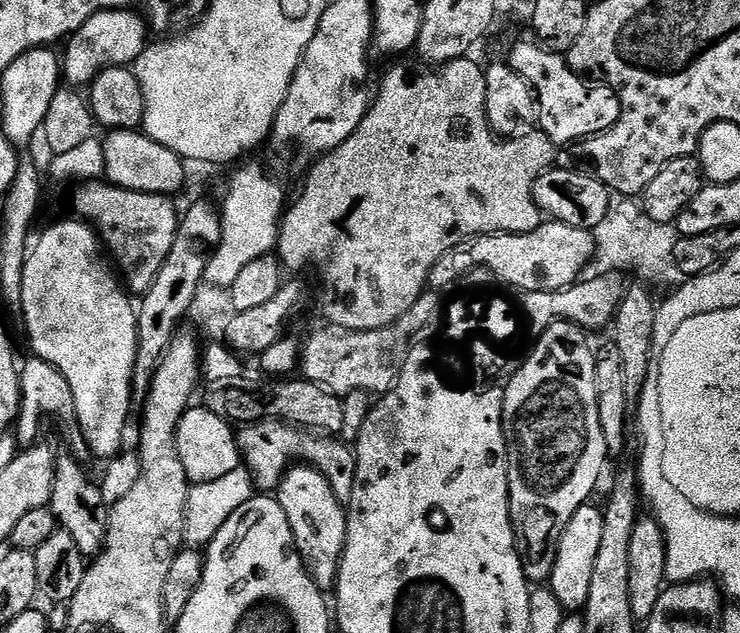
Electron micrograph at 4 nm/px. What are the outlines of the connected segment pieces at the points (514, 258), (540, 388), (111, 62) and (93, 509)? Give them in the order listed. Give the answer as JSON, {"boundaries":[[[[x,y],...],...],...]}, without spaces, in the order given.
{"boundaries":[[[[549,219],[541,222],[538,230],[526,234],[506,234],[501,232],[494,236],[477,236],[466,240],[456,248],[451,248],[432,268],[428,275],[428,288],[445,290],[451,284],[469,274],[483,270],[497,276],[504,285],[512,290],[526,292],[562,292],[577,283],[588,263],[593,263],[596,254],[595,235],[587,228],[566,226],[562,222]]],[[[557,320],[538,337],[532,345],[532,351],[524,357],[524,365],[511,373],[512,381],[504,388],[504,437],[508,447],[508,509],[512,519],[512,528],[516,531],[516,549],[524,567],[524,577],[530,582],[547,581],[554,570],[554,558],[558,550],[558,542],[562,538],[562,530],[566,530],[566,522],[574,518],[574,514],[584,504],[593,499],[592,491],[600,484],[600,475],[604,472],[604,463],[610,460],[606,450],[606,438],[602,438],[602,422],[598,422],[598,390],[594,378],[596,352],[588,345],[585,329],[571,324],[569,320]]],[[[111,8],[94,14],[77,32],[67,37],[68,49],[62,52],[63,79],[72,86],[91,85],[95,76],[104,68],[135,65],[149,43],[150,28],[139,11]]],[[[60,454],[56,458],[54,482],[52,483],[52,513],[56,516],[56,523],[82,550],[86,558],[99,556],[106,542],[108,529],[109,505],[104,503],[99,487],[84,473],[85,465],[71,454]]]]}

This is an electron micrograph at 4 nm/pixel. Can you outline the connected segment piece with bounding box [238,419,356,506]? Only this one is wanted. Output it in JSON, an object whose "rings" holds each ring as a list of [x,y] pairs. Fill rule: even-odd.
{"rings":[[[271,419],[263,420],[261,424],[241,427],[238,439],[243,467],[251,473],[252,483],[261,493],[275,493],[280,486],[280,477],[284,475],[289,465],[299,462],[316,468],[325,476],[330,482],[330,490],[334,490],[341,504],[346,506],[350,502],[356,477],[356,453],[349,445],[347,448],[340,438],[297,430],[293,425]]]}

